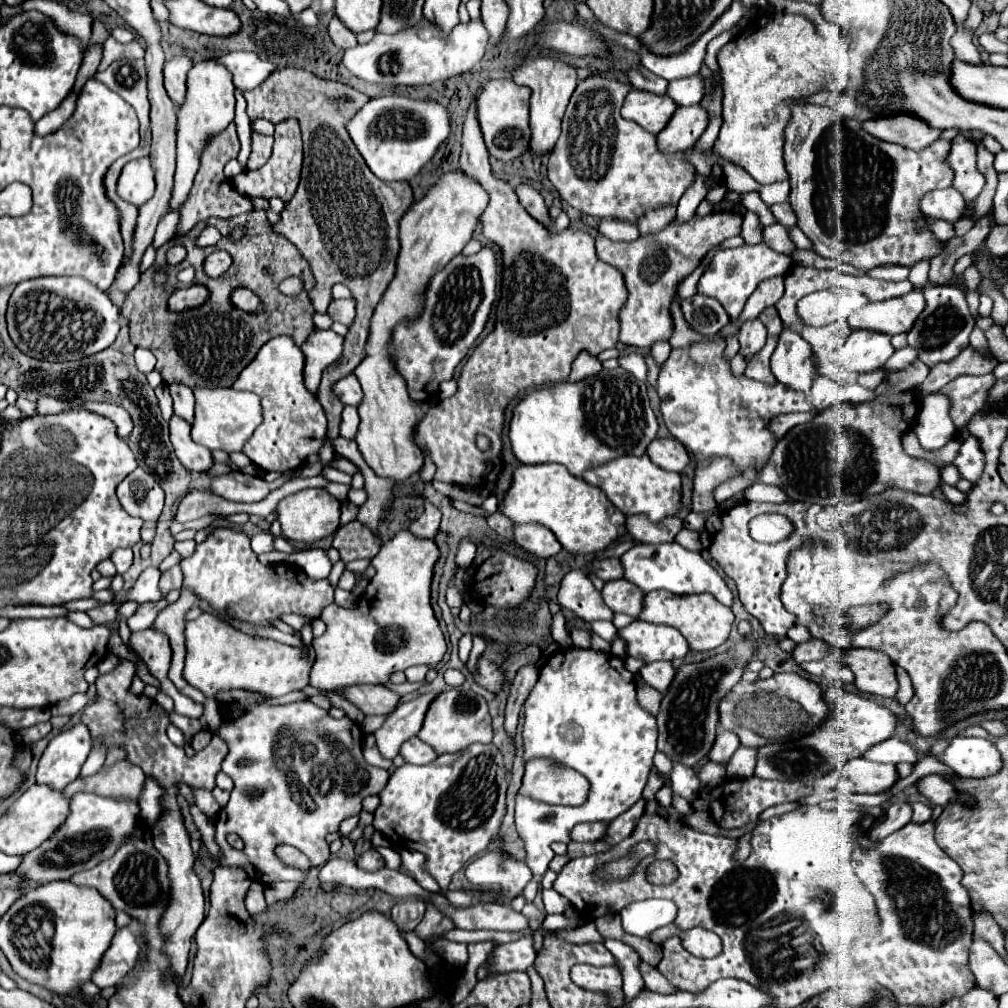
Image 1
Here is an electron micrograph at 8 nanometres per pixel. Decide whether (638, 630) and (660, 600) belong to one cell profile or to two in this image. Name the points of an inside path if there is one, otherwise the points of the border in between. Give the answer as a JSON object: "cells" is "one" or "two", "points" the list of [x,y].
{"cells":"two","points":[[638,618],[649,623],[674,627],[685,637],[690,650]]}

